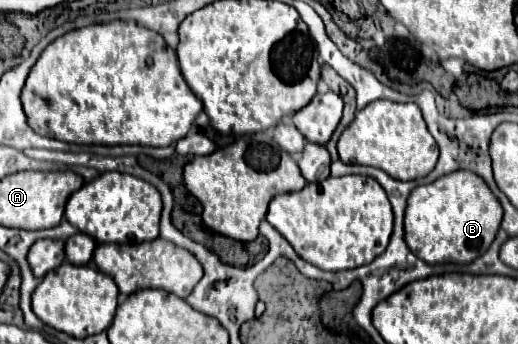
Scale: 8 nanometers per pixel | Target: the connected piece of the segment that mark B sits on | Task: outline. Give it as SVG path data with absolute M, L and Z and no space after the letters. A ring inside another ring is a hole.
M454 170L412 190L404 218L404 238L408 248L428 264L470 264L490 248L500 222L502 206L492 190L488 190L488 184L470 170Z

